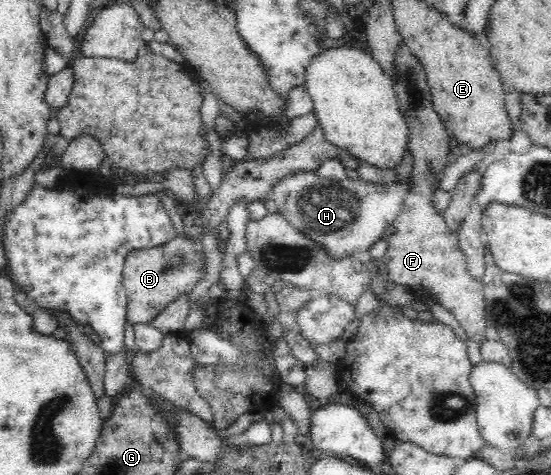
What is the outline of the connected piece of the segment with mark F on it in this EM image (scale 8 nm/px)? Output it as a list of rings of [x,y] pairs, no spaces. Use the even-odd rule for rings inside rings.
[[[403,42],[396,49],[396,60],[394,63],[396,73],[391,76],[398,97],[399,109],[409,130],[407,147],[413,156],[413,184],[410,192],[405,195],[402,210],[393,223],[395,231],[389,235],[382,235],[381,240],[386,243],[386,251],[382,256],[382,263],[388,273],[389,283],[393,283],[395,286],[408,287],[414,296],[420,298],[420,301],[423,300],[442,305],[443,308],[455,316],[459,326],[465,330],[466,337],[481,344],[483,339],[485,339],[485,327],[487,327],[487,321],[483,319],[485,317],[485,301],[483,301],[484,290],[482,280],[477,280],[472,275],[469,275],[465,254],[458,244],[456,232],[448,229],[444,216],[438,214],[434,206],[431,205],[431,195],[433,195],[435,189],[438,189],[437,185],[440,182],[441,173],[449,160],[450,133],[438,113],[434,110],[421,62]]]

